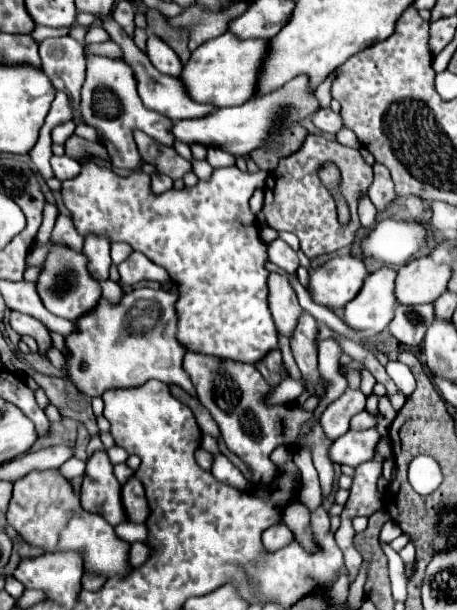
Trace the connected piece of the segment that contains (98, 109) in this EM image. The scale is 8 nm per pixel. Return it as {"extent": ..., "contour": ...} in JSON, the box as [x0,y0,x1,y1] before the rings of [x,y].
{"extent":[80,55,174,169],"contour":[[[88,55],[88,69],[86,69],[86,83],[82,87],[82,101],[80,101],[80,117],[82,123],[96,129],[100,137],[100,145],[106,147],[110,161],[118,169],[138,169],[144,165],[144,159],[138,153],[134,143],[134,129],[144,131],[152,139],[162,145],[172,145],[174,135],[170,135],[172,119],[160,115],[158,111],[150,111],[142,105],[142,99],[136,91],[136,77],[130,65],[124,61],[112,61],[108,57]]]}

